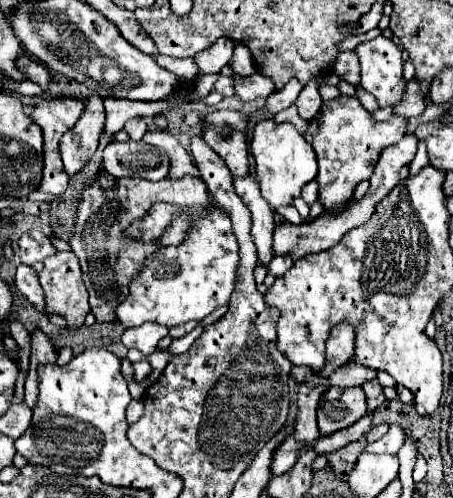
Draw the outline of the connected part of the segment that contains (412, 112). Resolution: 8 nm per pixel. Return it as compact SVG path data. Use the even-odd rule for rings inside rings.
M410 79L406 85L406 91L403 93L402 100L393 112L396 115L405 118L420 116L426 108L426 98L421 94L420 83L414 79Z

